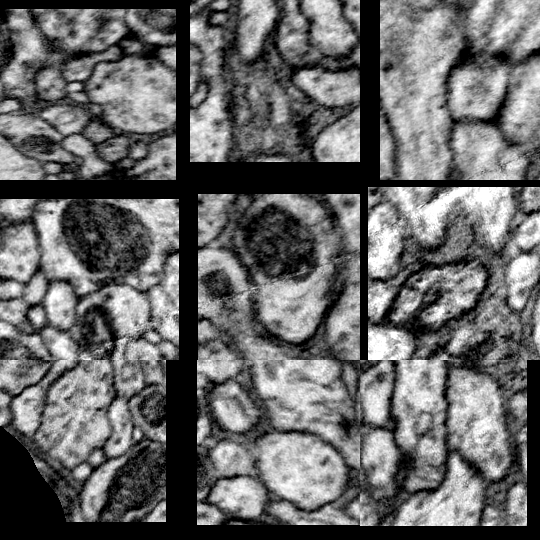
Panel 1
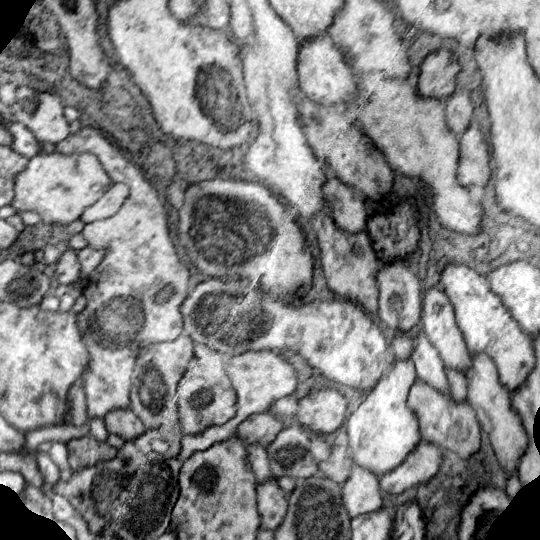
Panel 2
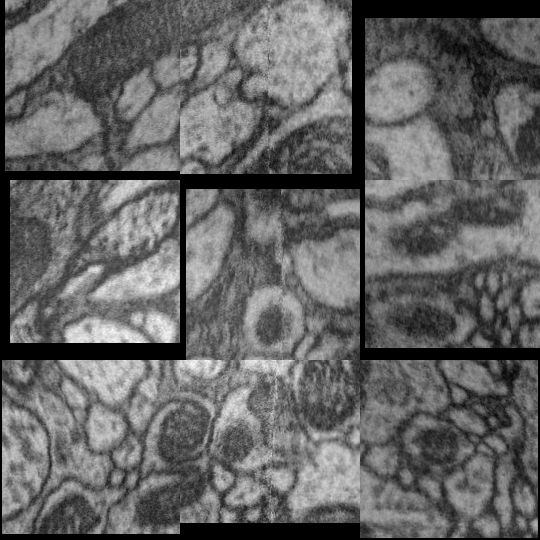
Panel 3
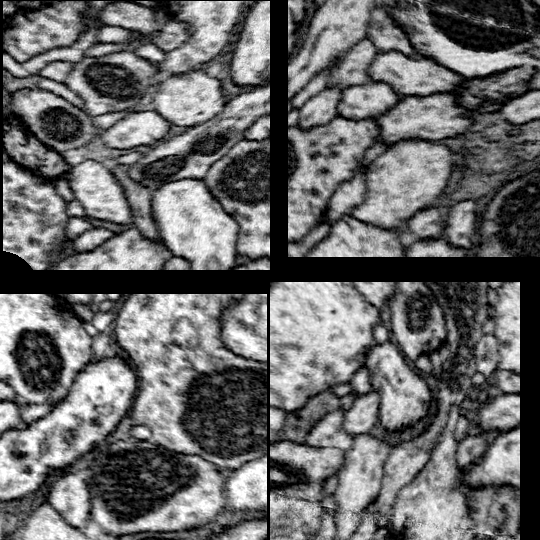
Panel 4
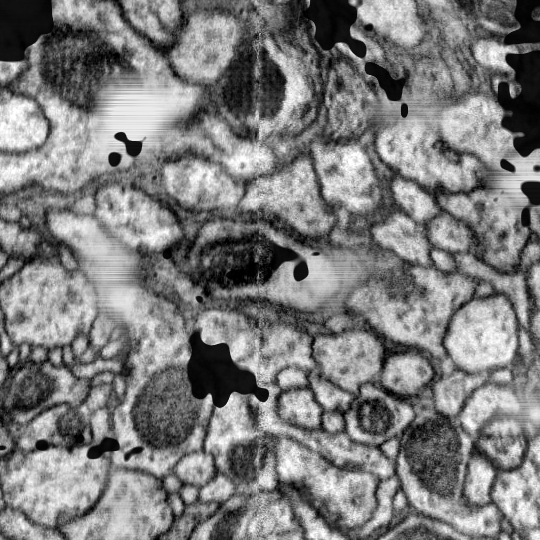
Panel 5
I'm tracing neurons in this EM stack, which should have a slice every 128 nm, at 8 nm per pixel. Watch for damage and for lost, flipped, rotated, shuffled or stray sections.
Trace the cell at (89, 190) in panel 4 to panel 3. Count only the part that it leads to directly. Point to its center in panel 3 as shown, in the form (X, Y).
(106, 428)

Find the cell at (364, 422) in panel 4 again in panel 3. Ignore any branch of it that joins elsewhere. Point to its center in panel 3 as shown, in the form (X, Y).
(248, 492)

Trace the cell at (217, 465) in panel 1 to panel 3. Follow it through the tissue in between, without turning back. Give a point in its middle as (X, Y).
(139, 415)

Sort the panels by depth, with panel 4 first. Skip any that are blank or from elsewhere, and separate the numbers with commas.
4, 5, 1, 2, 3

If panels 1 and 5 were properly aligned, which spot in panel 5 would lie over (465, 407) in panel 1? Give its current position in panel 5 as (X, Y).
(483, 141)

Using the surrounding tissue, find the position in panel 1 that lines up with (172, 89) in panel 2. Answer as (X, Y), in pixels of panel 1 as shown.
(306, 53)

